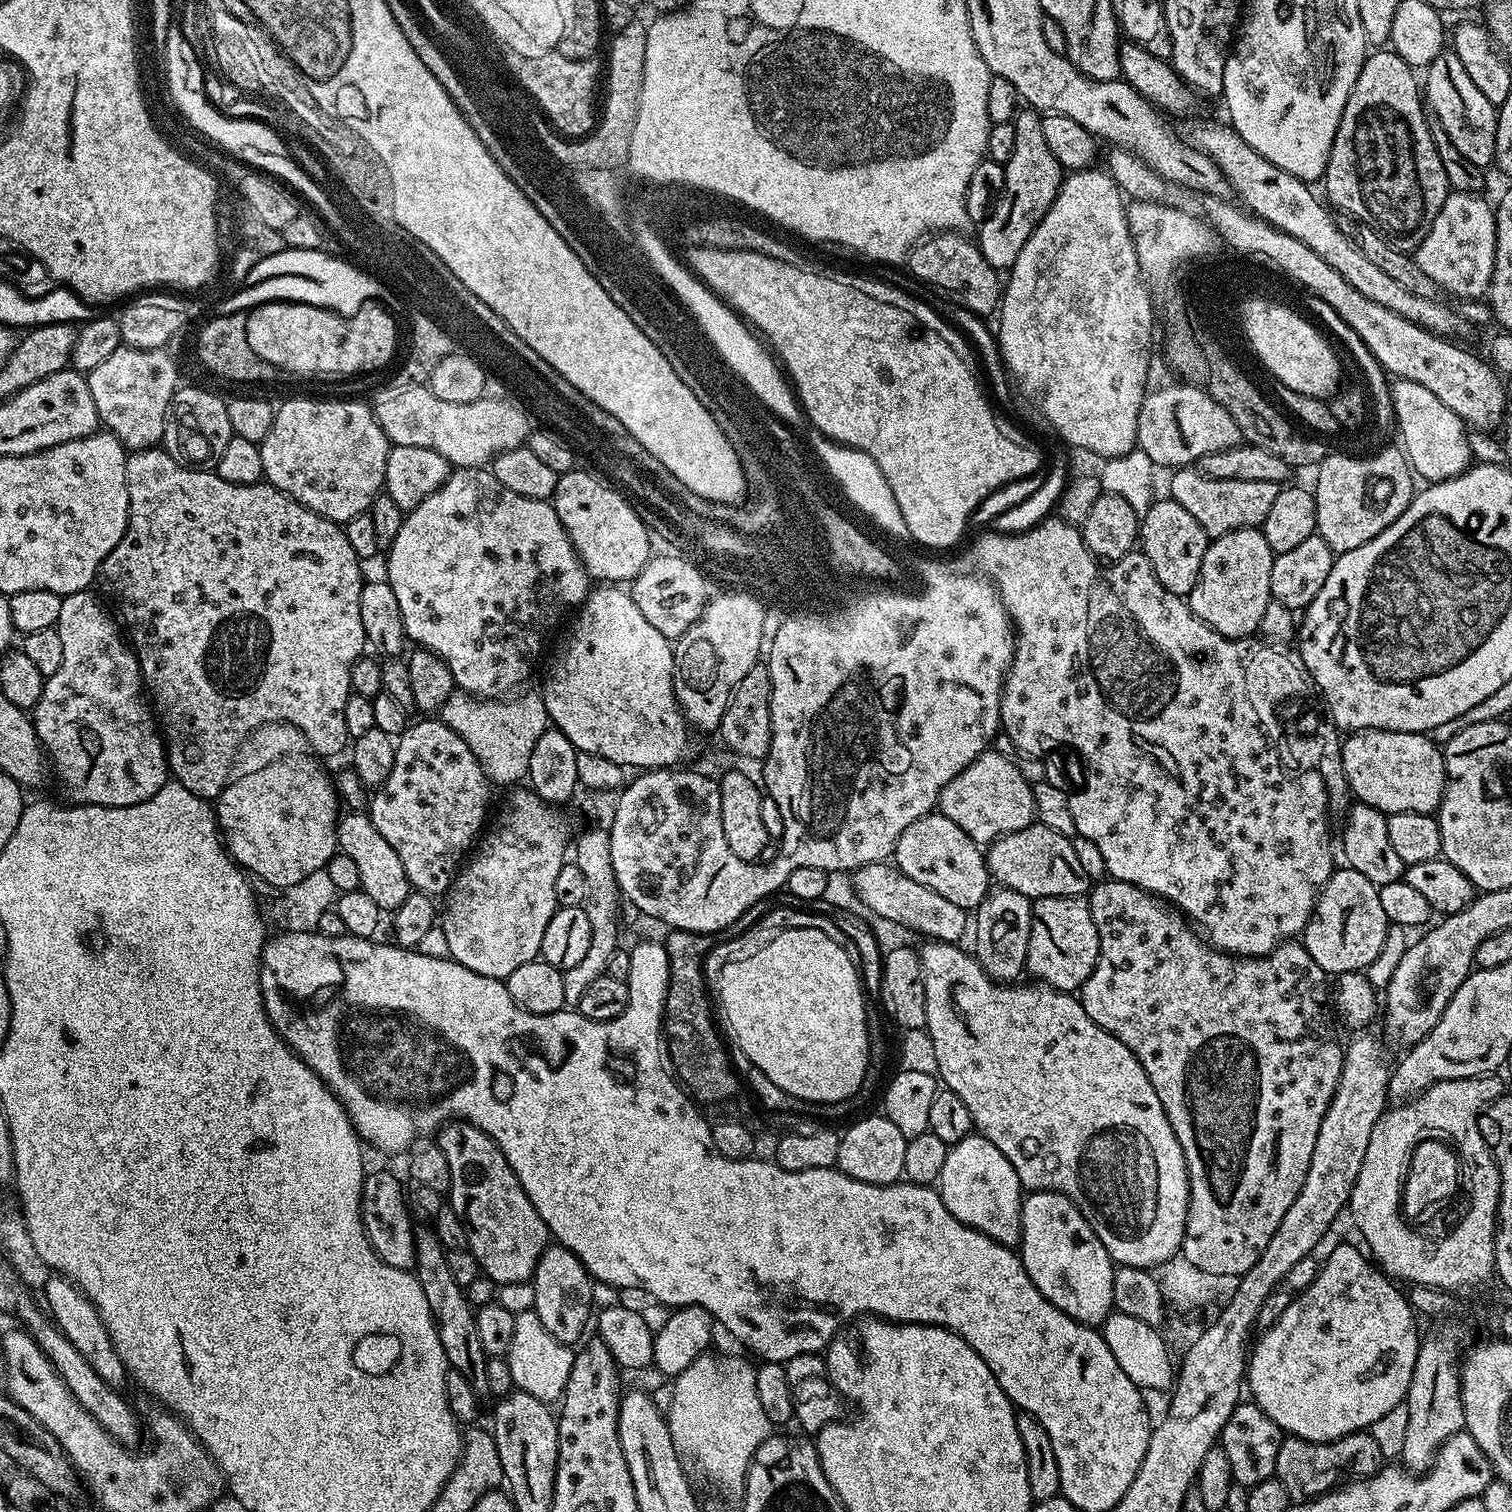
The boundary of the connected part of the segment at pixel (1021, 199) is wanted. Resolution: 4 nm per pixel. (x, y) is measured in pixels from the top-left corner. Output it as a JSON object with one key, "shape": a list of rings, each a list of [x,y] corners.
{"shape":[[[1035,110],[1017,111],[1014,117],[1014,154],[1010,154],[1008,163],[1004,165],[1004,193],[992,207],[989,216],[979,225],[980,253],[997,270],[1011,269],[1022,246],[1026,246],[1038,222],[1042,222],[1042,218],[1050,210],[1060,190],[1060,181],[1066,175],[1058,158],[1050,154],[1050,146],[1046,146],[1040,118],[1041,113]]]}

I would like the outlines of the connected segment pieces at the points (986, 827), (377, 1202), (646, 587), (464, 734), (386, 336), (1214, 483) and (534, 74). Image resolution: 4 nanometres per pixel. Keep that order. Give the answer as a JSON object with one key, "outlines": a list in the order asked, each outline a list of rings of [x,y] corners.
{"outlines":[[[[989,750],[945,786],[938,808],[942,815],[950,818],[950,822],[962,826],[977,844],[987,846],[1000,836],[1014,834],[1034,823],[1036,803],[1032,789],[1033,785],[1028,784],[1014,761],[1007,760],[1000,752]]],[[[369,1171],[364,1178],[360,1203],[360,1221],[364,1224],[369,1245],[382,1262],[407,1272],[412,1272],[416,1267],[414,1250],[416,1228],[412,1220],[414,1221],[414,1213],[409,1205],[401,1177],[399,1180],[392,1172]]],[[[670,557],[649,559],[648,565],[631,580],[630,591],[646,622],[650,622],[658,634],[670,641],[675,641],[686,630],[690,630],[692,617],[699,612],[703,596],[700,576],[688,564]]],[[[457,690],[446,698],[438,713],[438,719],[470,746],[470,754],[478,758],[493,785],[516,786],[527,777],[530,754],[534,754],[538,738],[550,726],[548,711],[539,693],[513,698],[481,698]]],[[[268,303],[261,304],[260,307],[253,308],[247,313],[246,338],[250,338],[250,350],[258,354],[258,358],[266,358],[274,366],[278,366],[281,373],[301,372],[304,376],[352,376],[355,372],[372,372],[375,368],[384,368],[392,360],[392,355],[396,352],[396,320],[397,318],[387,307],[365,306],[358,312],[351,314],[341,314],[332,311],[330,308],[315,308],[313,305],[292,304],[292,303]]],[[[1196,466],[1177,468],[1168,480],[1167,495],[1182,510],[1194,517],[1194,522],[1202,526],[1209,538],[1230,534],[1230,530],[1260,528],[1266,514],[1270,514],[1270,505],[1278,498],[1281,485],[1274,482],[1242,482],[1234,478],[1210,478]]],[[[546,50],[536,58],[521,58],[510,68],[517,82],[540,107],[542,114],[557,132],[569,139],[579,139],[593,131],[598,114],[594,112],[594,94],[602,64],[596,58],[572,61],[558,50]]]]}

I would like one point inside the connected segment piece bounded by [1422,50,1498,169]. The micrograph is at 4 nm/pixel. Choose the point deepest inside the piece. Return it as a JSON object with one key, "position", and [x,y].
{"position":[1470,122]}

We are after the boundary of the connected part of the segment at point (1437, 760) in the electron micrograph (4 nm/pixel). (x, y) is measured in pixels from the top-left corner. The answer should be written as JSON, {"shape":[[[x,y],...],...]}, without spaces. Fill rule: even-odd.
{"shape":[[[1364,728],[1341,743],[1342,767],[1350,782],[1353,797],[1378,811],[1435,813],[1444,797],[1448,781],[1441,745],[1423,732],[1395,732]]]}

